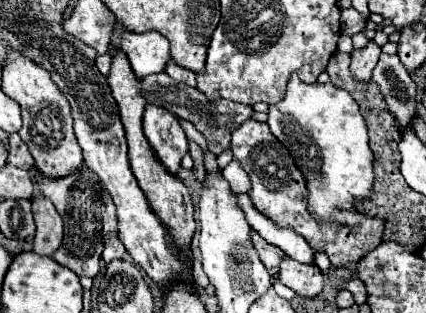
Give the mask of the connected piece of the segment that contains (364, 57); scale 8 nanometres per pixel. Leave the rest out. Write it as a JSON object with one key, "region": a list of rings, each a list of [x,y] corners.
{"region":[[[370,41],[366,47],[354,51],[352,53],[352,65],[350,65],[354,77],[360,81],[370,79],[372,69],[378,63],[378,57],[380,57],[380,47],[374,41]]]}

